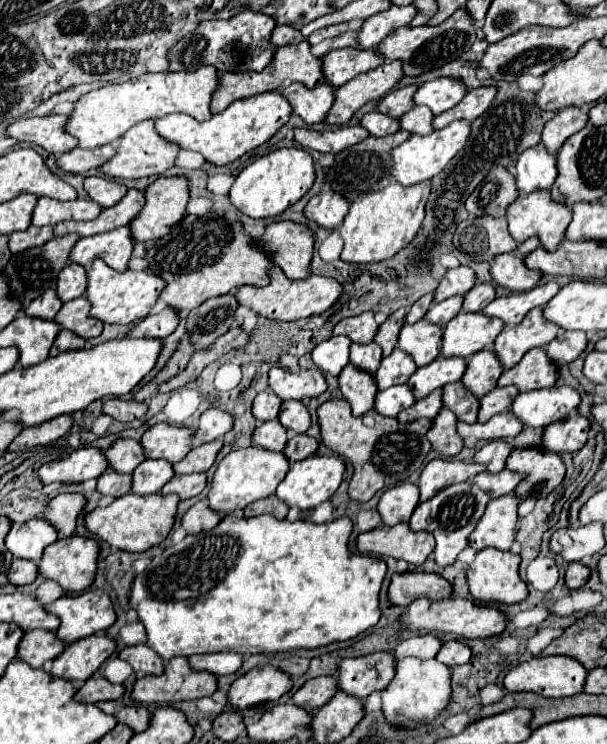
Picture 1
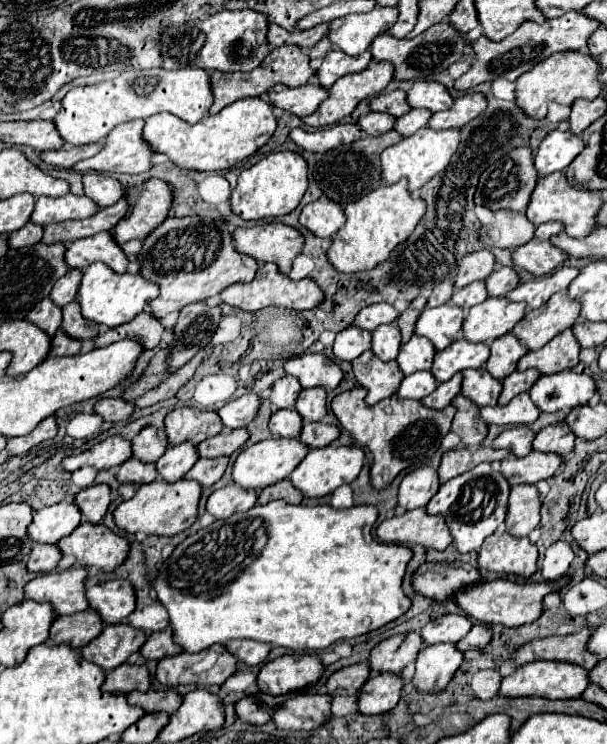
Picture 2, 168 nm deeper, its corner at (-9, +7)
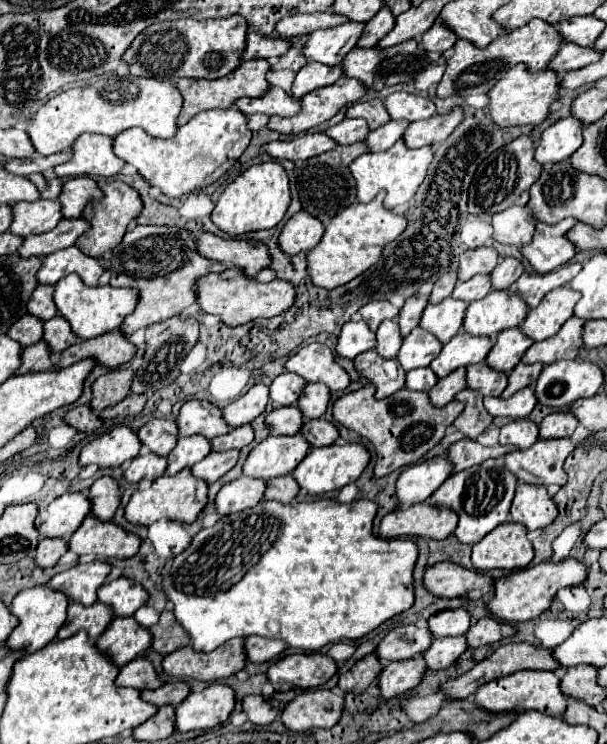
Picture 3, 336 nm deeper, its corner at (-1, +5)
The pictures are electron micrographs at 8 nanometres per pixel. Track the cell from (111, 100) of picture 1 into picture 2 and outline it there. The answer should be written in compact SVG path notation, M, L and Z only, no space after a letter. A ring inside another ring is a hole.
M138 69L126 71L112 81L104 81L98 85L74 87L62 99L62 109L54 117L56 129L60 131L62 139L70 145L86 145L104 141L106 133L114 129L114 125L132 121L132 119L146 119L154 113L174 113L188 123L198 123L210 111L214 93L210 91L210 71L204 69Z

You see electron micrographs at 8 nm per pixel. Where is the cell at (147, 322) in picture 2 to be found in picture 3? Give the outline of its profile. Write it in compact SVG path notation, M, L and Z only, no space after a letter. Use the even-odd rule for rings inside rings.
M116 329L98 339L86 339L74 343L72 347L60 353L60 357L54 363L54 369L70 367L82 359L94 359L98 367L114 369L128 363L134 357L134 351L136 347Z

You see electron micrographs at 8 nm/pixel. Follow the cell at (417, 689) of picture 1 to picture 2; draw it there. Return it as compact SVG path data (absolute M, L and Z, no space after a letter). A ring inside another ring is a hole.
M450 643L426 645L418 653L412 685L422 695L440 693L450 683L460 663L462 653L454 645Z

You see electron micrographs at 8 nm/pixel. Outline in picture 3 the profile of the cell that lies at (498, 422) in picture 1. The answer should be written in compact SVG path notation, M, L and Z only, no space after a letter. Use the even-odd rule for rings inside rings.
M524 387L516 391L512 397L484 397L484 407L492 417L510 417L510 419L524 419L530 415L538 399L534 399L534 387Z

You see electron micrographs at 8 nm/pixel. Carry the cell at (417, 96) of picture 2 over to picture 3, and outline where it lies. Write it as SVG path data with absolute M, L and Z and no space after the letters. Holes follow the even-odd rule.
M392 93L386 101L384 107L388 111L388 115L392 119L406 119L406 121L420 121L420 119L428 119L436 113L436 105L420 95L414 93Z

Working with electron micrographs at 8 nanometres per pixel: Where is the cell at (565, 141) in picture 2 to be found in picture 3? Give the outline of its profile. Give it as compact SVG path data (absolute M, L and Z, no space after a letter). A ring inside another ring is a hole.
M572 115L558 119L542 133L540 145L536 147L536 159L542 165L568 159L582 145L582 129L584 123Z

